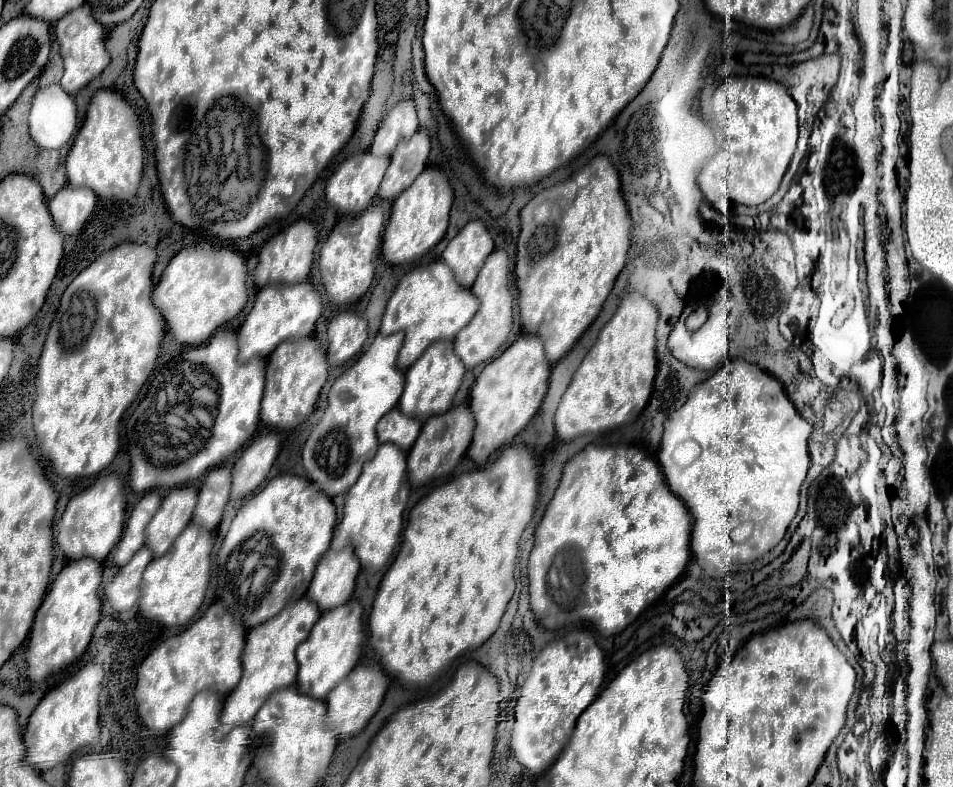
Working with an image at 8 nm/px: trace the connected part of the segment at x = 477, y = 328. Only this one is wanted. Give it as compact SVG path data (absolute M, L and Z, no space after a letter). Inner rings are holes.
M493 251L487 257L487 263L483 265L483 269L479 271L477 281L471 287L471 293L479 299L479 311L475 313L475 317L469 321L469 325L465 325L459 335L455 337L453 345L455 345L455 355L463 361L463 365L467 369L473 369L481 363L487 363L495 357L497 349L507 341L509 331L511 331L511 323L513 323L513 295L509 293L507 287L507 253L505 251Z

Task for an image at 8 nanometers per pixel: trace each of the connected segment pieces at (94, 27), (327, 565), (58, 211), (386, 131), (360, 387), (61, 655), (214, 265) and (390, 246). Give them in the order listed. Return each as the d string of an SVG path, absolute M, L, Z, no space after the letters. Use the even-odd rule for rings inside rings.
M85 3L85 7L79 7L59 19L55 23L55 33L57 33L57 43L59 43L59 53L65 63L65 73L61 77L61 85L65 91L77 93L83 89L91 79L101 75L101 71L109 65L111 57L105 49L105 27L101 23L95 23L91 15L91 7Z
M345 547L343 551L329 549L317 563L307 597L315 601L321 611L335 609L353 595L357 573L359 559L353 547Z
M65 185L49 201L49 211L55 227L63 235L71 237L83 229L91 211L95 209L95 203L97 203L97 195L93 191L87 191L85 187Z
M409 99L401 101L387 113L383 123L379 125L369 151L373 155L389 157L395 151L397 143L411 139L411 135L415 135L417 129L419 129L419 121L417 121L415 103Z
M403 333L377 335L371 347L353 363L353 367L337 377L329 391L329 407L303 447L303 467L309 473L309 479L329 497L347 493L355 479L359 479L363 465L379 447L375 425L387 411L397 407L399 395L403 393L405 371L395 365L401 345Z
M95 559L69 561L55 577L45 601L41 603L35 623L29 635L27 647L27 675L31 681L43 681L51 673L57 673L75 663L87 649L93 629L101 619L101 563Z
M191 245L169 261L153 291L153 303L161 311L165 325L177 343L199 345L205 343L217 327L241 313L247 303L245 279L247 267L237 251Z
M427 167L413 181L413 185L407 187L393 203L391 219L383 233L383 245L381 245L383 259L391 265L413 263L421 259L431 247L435 247L443 239L449 225L451 203L453 203L453 191L447 177L439 169Z

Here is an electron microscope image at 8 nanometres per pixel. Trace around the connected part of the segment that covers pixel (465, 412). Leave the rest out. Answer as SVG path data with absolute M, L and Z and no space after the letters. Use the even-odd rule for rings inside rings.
M467 405L453 407L451 411L447 411L447 415L435 415L427 419L427 423L421 429L419 439L415 441L415 447L411 447L407 455L409 481L413 485L421 485L431 477L443 477L451 473L471 443L473 427L475 427L475 421Z

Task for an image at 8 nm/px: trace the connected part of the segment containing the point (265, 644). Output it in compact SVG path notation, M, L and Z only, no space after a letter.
M307 597L299 599L297 603L287 605L275 619L269 619L267 623L255 627L247 635L247 645L243 651L243 675L239 685L225 697L223 711L219 717L219 731L225 733L225 729L233 729L239 725L249 725L259 711L259 707L269 699L273 691L285 689L295 683L297 677L297 659L295 649L299 643L307 639L311 633L311 627L317 623L321 611L311 603Z

